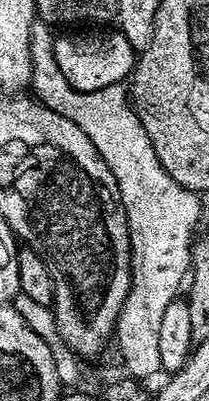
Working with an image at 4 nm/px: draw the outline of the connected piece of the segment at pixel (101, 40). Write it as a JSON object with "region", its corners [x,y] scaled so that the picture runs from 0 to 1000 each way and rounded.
{"region":[[[340,75],[325,90],[268,87],[254,100],[273,165],[292,185],[368,224],[440,229],[502,214],[589,209],[622,192],[656,147],[656,122],[565,75]]]}

